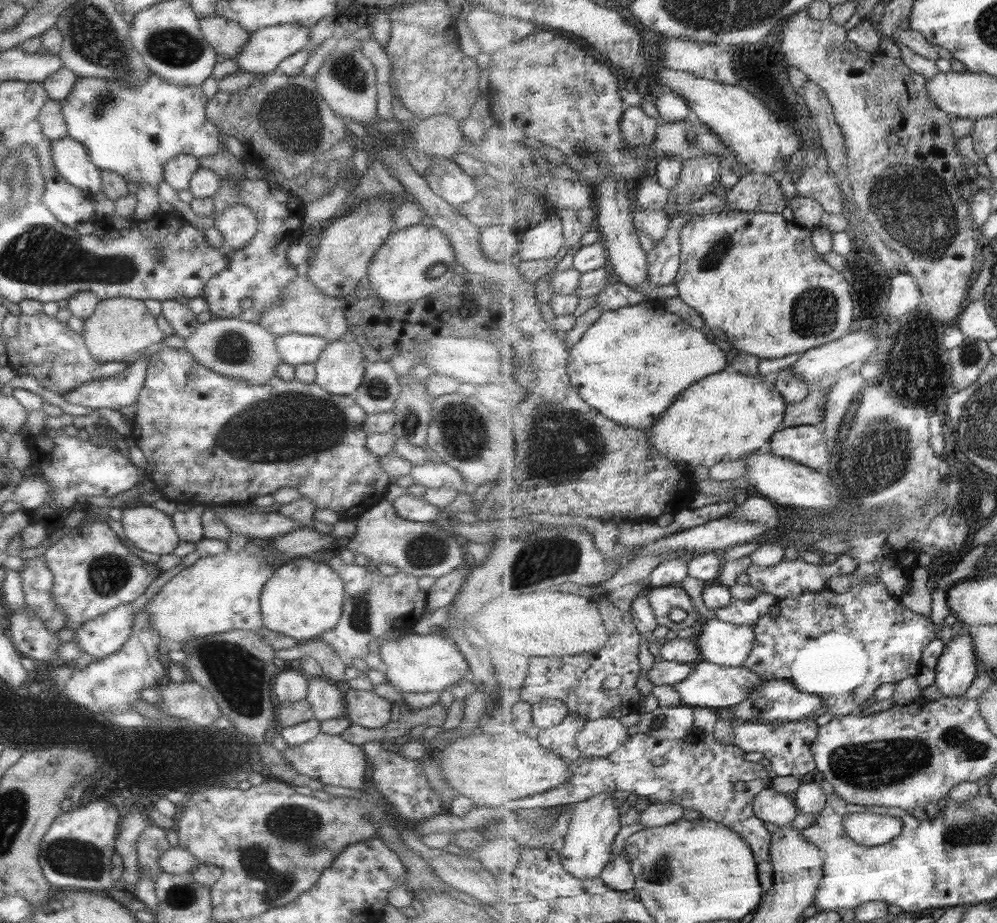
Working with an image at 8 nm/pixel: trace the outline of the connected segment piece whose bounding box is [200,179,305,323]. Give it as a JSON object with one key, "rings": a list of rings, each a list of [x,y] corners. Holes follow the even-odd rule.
{"rings":[[[262,180],[236,181],[234,186],[236,190],[236,204],[249,207],[257,219],[256,231],[253,238],[242,248],[225,254],[227,266],[209,278],[203,285],[200,296],[207,303],[207,310],[216,318],[238,318],[243,322],[258,323],[260,312],[264,308],[269,308],[278,298],[280,290],[295,278],[296,267],[287,261],[287,248],[302,236],[305,232],[302,228],[302,210],[305,204],[299,198],[295,198],[287,191],[279,190],[273,185],[267,184]],[[248,298],[252,300],[252,305],[244,310],[240,306],[240,300]]]}

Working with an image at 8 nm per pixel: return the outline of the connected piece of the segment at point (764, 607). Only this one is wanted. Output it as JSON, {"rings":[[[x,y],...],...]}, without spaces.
{"rings":[[[759,593],[749,600],[734,600],[727,608],[717,608],[719,620],[730,624],[755,626],[773,606],[778,604],[774,594]]]}

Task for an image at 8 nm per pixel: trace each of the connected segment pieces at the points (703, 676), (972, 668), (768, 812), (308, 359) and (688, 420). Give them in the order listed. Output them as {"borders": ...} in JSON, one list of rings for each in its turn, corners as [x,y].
{"borders":[[[[714,662],[694,663],[693,672],[683,682],[673,685],[681,695],[683,705],[701,708],[729,708],[743,702],[759,685],[765,682],[756,672],[743,666],[721,666]]],[[[961,630],[943,646],[935,666],[935,685],[945,697],[965,694],[977,678],[978,655],[973,648],[974,638]]],[[[768,787],[754,800],[754,811],[757,818],[772,822],[777,826],[787,826],[800,813],[794,797],[775,788]]],[[[289,333],[274,337],[280,362],[293,367],[303,363],[314,363],[326,344],[326,340],[318,336],[305,334]]],[[[723,371],[717,374],[712,374],[707,378],[703,378],[703,380],[691,385],[689,389],[684,390],[680,394],[678,400],[675,401],[674,404],[662,414],[662,417],[659,418],[659,420],[650,428],[650,437],[648,439],[652,444],[652,447],[656,448],[665,458],[668,458],[669,460],[692,467],[704,465],[705,467],[711,469],[711,466],[715,466],[715,464],[719,464],[724,461],[734,461],[746,458],[746,456],[752,452],[757,452],[762,448],[767,448],[771,437],[773,437],[777,431],[781,430],[781,428],[784,428],[783,421],[786,417],[787,405],[788,402],[786,399],[783,398],[783,395],[776,389],[774,378],[761,373],[759,373],[757,377],[751,377],[745,373],[735,371],[731,373]]]]}

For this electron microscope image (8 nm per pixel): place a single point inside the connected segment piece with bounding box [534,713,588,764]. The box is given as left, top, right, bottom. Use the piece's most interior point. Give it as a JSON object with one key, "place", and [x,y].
{"place":[562,739]}

